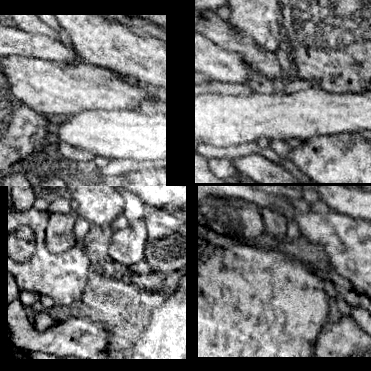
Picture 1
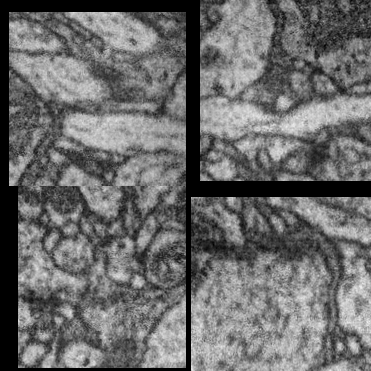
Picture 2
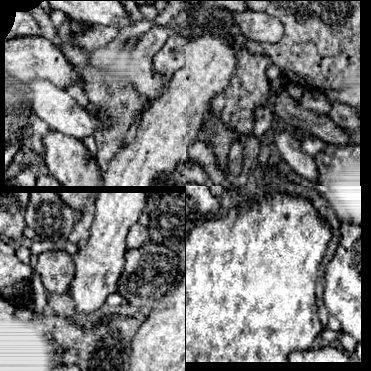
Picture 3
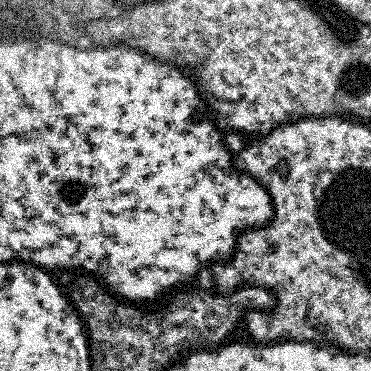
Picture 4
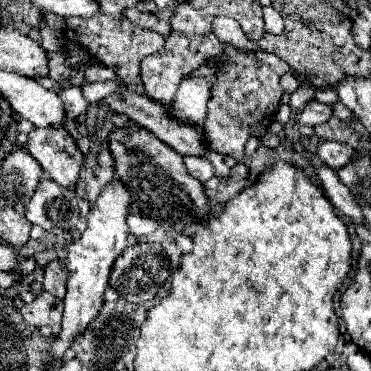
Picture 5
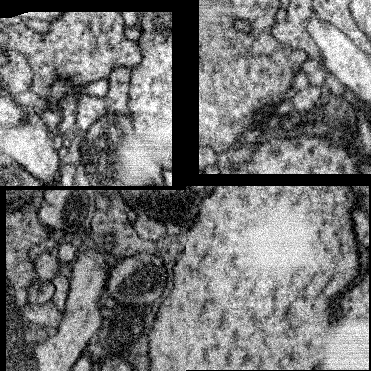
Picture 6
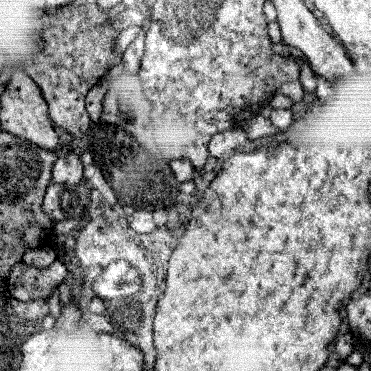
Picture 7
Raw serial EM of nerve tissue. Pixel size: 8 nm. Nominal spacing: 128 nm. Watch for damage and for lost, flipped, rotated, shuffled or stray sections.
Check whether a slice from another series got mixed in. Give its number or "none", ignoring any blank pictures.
4

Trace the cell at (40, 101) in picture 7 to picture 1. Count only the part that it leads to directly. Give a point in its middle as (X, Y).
(98, 201)

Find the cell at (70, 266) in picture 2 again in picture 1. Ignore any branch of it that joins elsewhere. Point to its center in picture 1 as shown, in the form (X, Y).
(60, 235)

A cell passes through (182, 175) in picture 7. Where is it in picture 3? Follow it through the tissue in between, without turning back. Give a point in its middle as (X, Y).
(192, 172)

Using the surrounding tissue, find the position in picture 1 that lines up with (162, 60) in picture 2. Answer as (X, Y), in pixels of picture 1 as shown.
(134, 63)

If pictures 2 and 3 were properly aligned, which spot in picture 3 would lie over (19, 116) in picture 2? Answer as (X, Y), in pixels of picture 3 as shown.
(16, 104)

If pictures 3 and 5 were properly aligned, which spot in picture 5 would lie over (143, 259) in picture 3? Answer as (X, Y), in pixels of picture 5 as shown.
(144, 252)

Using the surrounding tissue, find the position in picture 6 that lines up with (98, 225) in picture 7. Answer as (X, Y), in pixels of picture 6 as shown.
(104, 229)

